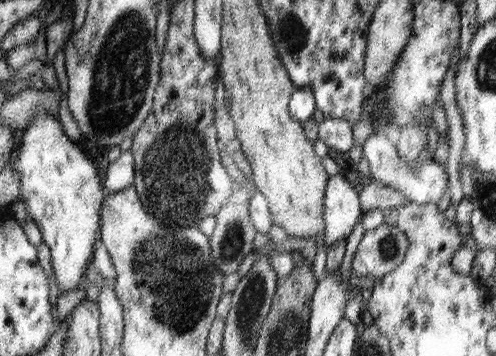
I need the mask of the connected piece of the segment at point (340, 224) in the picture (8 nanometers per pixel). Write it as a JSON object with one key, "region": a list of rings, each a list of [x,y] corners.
{"region":[[[340,171],[329,180],[325,193],[325,238],[327,246],[345,240],[357,226],[363,210],[359,206],[359,192],[343,178]]]}

